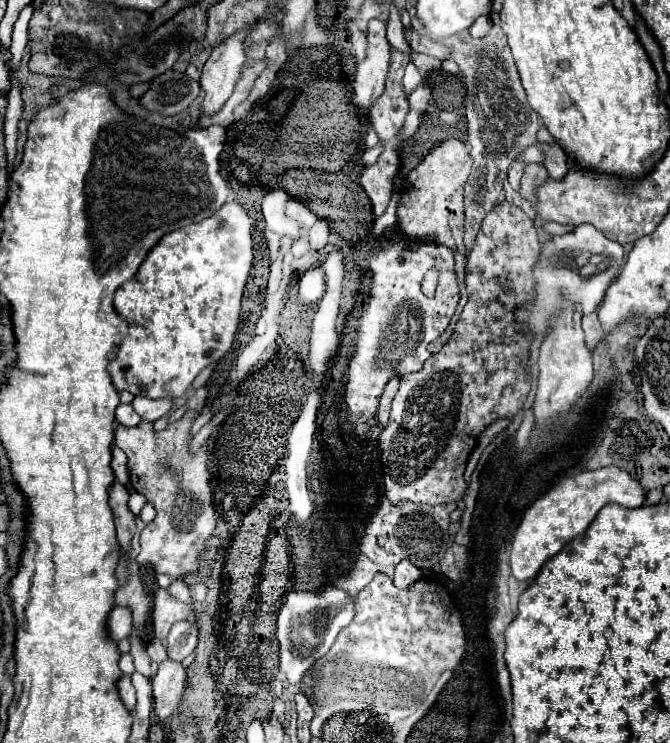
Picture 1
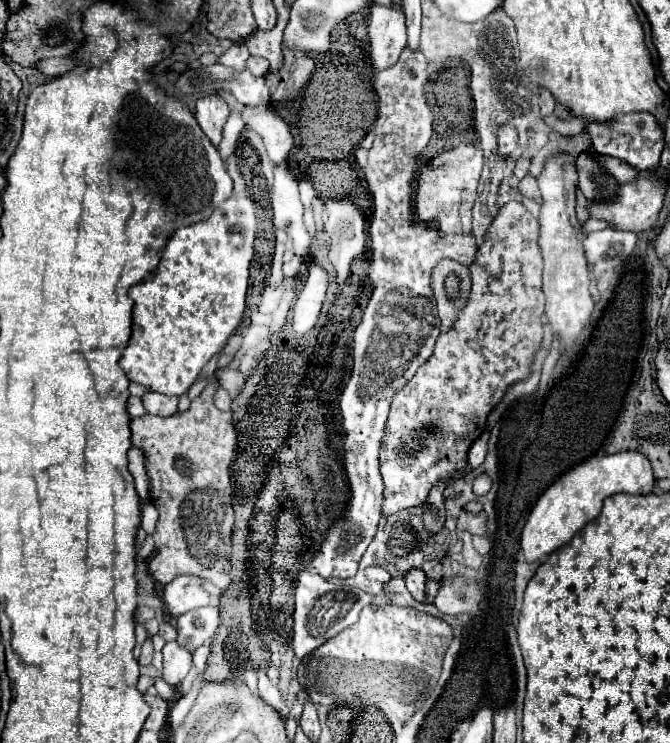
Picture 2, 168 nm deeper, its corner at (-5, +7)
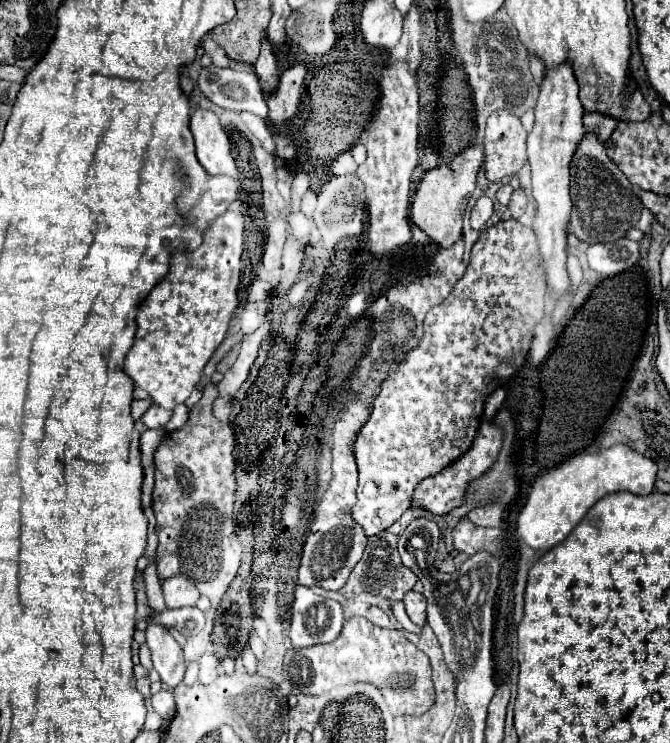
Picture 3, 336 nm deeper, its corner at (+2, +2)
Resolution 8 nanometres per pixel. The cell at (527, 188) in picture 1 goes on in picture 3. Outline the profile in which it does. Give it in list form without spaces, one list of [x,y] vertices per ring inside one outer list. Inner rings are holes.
[[[523,189],[513,191],[511,201],[509,201],[507,207],[509,207],[513,219],[519,219],[519,217],[525,213],[525,207],[527,207],[527,195],[525,195],[525,191],[523,191]]]

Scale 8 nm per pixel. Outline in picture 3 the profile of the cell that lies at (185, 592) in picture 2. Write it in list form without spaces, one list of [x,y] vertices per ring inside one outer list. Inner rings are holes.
[[[173,575],[169,579],[163,579],[163,597],[167,607],[175,609],[175,607],[197,605],[199,591],[191,579],[183,575]]]

